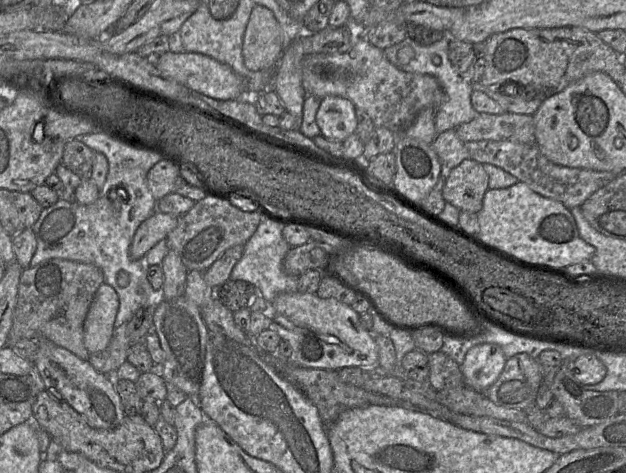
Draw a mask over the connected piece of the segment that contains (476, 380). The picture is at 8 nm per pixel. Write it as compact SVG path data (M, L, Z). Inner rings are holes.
M483 343L472 347L460 366L463 383L477 391L485 392L501 375L507 357L496 344Z

